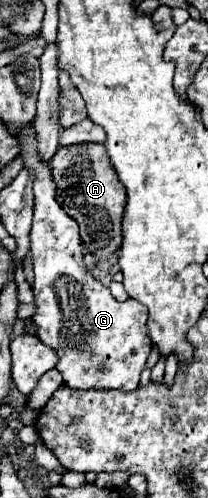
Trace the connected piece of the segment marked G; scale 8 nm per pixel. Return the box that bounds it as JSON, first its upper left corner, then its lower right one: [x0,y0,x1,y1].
[17,121,151,391]

